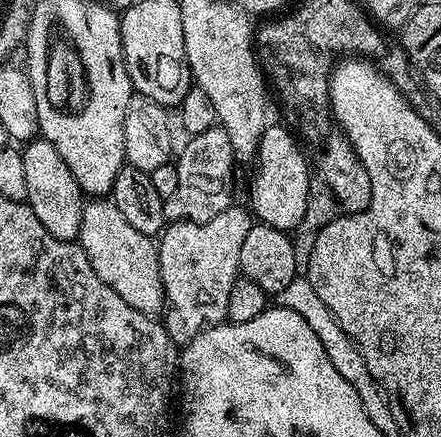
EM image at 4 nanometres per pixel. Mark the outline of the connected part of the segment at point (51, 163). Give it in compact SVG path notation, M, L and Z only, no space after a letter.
M36 137L31 142L24 143L20 151L24 179L27 180L27 194L25 201L39 216L39 224L51 232L58 240L72 242L79 236L79 228L83 224L83 208L87 201L82 194L79 184L75 184L75 176L71 176L71 168L63 161L63 156L55 152L55 144L51 144L43 137Z

